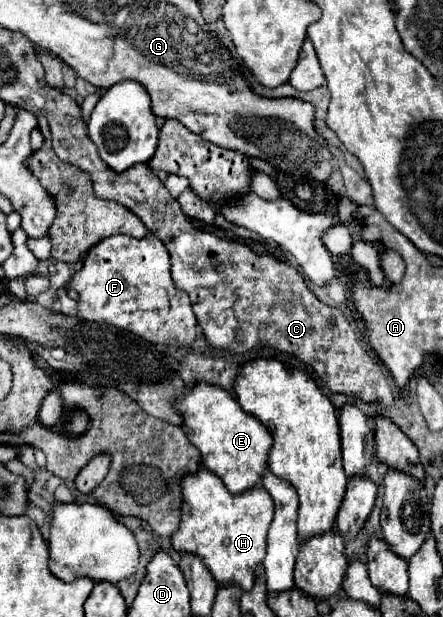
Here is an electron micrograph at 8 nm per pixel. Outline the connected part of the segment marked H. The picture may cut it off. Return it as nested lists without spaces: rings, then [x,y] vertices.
[[[207,468],[181,480],[183,506],[181,526],[173,534],[173,550],[203,558],[219,586],[235,584],[249,592],[255,582],[255,568],[267,554],[267,528],[273,520],[273,500],[263,486],[233,496],[225,484]]]

